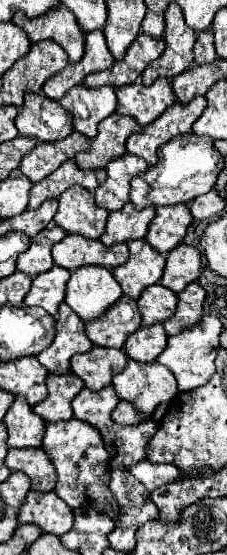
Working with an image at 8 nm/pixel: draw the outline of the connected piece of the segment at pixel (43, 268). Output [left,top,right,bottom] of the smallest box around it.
[17,226,65,274]

